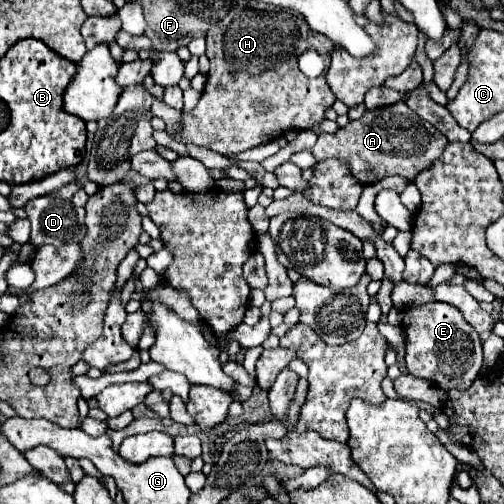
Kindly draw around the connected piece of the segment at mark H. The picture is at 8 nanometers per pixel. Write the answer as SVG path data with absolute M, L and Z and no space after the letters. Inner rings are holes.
M231 9L223 21L215 23L207 33L207 57L211 61L211 69L207 73L207 83L203 95L195 109L183 113L181 117L181 131L173 133L171 137L181 143L199 145L205 149L213 149L221 155L237 155L247 149L259 147L277 139L279 135L291 129L311 129L315 123L325 119L325 111L333 107L335 95L327 85L325 71L323 75L309 79L305 77L299 67L297 59L301 53L315 49L319 55L325 57L329 65L329 55L333 53L333 41L309 29L307 21L299 13L293 11L253 11L253 9ZM251 103L269 103L267 111L257 111Z

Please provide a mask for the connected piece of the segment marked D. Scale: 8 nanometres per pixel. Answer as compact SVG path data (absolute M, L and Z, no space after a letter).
M37 197L25 205L27 219L31 221L31 245L65 245L67 241L83 241L85 209L69 201L53 201L51 197Z

